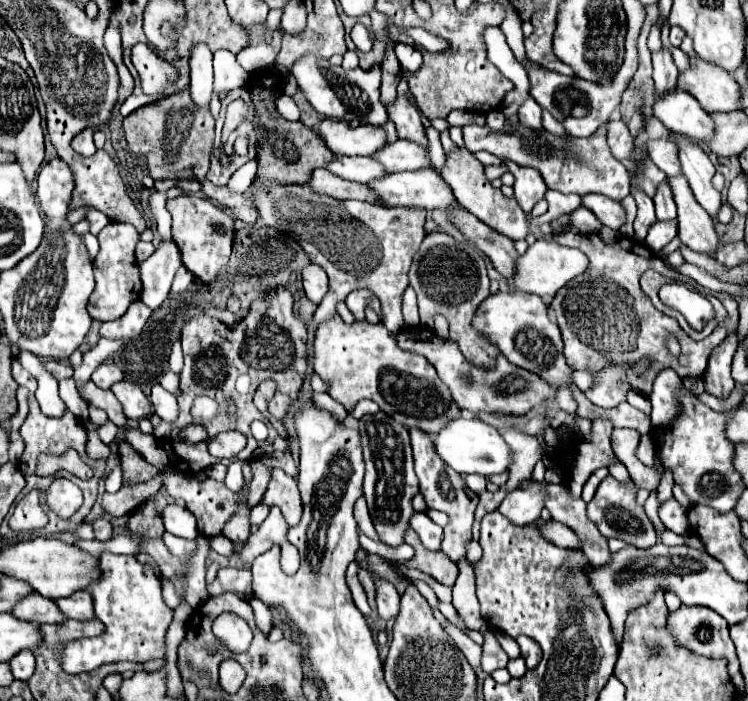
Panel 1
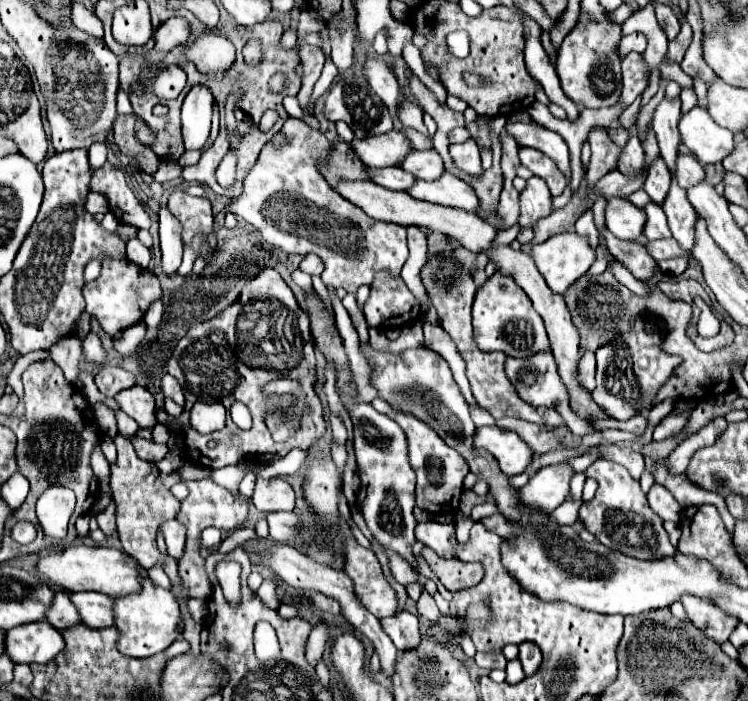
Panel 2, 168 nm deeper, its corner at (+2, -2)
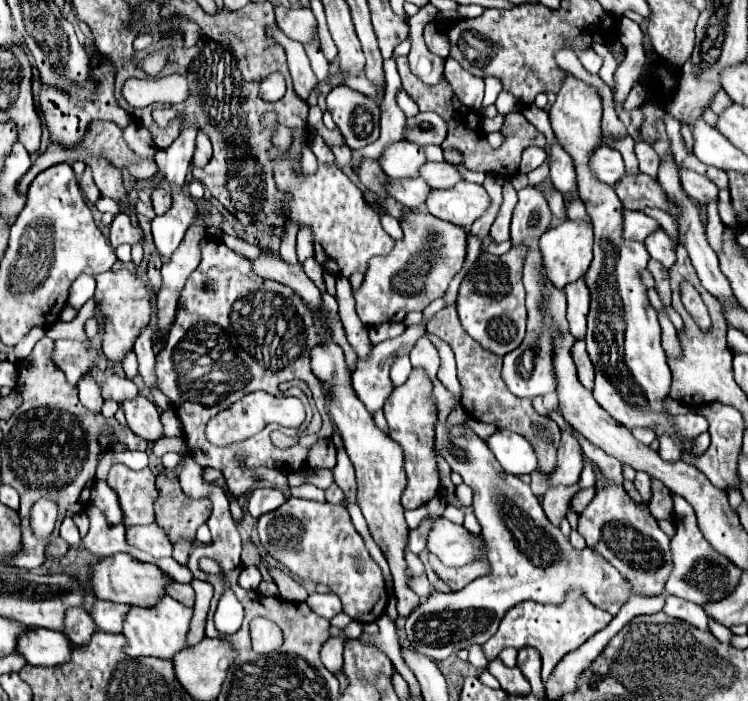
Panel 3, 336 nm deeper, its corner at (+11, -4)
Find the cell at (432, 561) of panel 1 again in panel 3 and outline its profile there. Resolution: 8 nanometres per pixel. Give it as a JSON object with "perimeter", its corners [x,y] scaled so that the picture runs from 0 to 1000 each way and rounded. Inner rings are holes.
{"perimeter":[[[575,792],[575,803],[578,803],[580,815],[602,835],[604,843],[620,840],[626,832],[631,832],[631,829],[639,826],[639,823],[652,820],[652,815],[655,815],[650,797],[626,803],[626,806],[620,806],[620,809],[594,809],[580,792]]]}

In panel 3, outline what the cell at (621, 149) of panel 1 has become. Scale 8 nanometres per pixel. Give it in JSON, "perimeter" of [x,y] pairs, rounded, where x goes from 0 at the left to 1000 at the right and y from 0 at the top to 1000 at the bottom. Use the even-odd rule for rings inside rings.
{"perimeter":[[[861,247],[837,250],[824,264],[824,275],[826,275],[834,298],[858,301],[864,295],[880,295],[893,304],[898,301],[898,295],[893,295],[893,278],[888,278],[888,270],[882,267],[880,255],[872,255]]]}

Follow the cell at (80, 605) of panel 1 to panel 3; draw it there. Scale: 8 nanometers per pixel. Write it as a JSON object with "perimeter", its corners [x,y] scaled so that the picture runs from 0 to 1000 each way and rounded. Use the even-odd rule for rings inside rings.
{"perimeter":[[[128,857],[123,866],[123,880],[134,900],[139,903],[163,903],[166,877],[174,872],[171,863],[150,860],[150,857]]]}

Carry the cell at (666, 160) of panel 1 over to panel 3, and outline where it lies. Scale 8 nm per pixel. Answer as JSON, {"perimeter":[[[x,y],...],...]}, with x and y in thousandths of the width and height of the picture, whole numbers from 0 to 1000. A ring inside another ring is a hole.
{"perimeter":[[[909,241],[909,258],[912,258],[914,275],[922,284],[928,284],[928,287],[933,287],[939,292],[944,292],[944,290],[949,290],[949,287],[955,287],[960,281],[960,267],[947,252],[930,250],[922,241]]]}

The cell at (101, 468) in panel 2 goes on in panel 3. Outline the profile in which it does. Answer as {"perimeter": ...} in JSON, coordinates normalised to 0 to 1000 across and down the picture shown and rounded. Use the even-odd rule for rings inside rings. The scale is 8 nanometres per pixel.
{"perimeter":[[[128,686],[123,695],[123,706],[120,706],[120,718],[128,720],[150,749],[163,746],[166,732],[160,729],[160,718],[155,712],[155,700],[150,700],[150,695],[144,695],[142,686]]]}

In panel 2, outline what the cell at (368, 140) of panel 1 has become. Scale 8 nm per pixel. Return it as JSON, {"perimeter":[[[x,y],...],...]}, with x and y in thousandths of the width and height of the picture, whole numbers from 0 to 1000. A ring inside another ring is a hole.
{"perimeter":[[[520,187],[509,195],[491,195],[480,201],[469,201],[477,224],[488,230],[491,238],[520,238],[533,235],[536,227],[549,215],[547,201],[536,187]]]}

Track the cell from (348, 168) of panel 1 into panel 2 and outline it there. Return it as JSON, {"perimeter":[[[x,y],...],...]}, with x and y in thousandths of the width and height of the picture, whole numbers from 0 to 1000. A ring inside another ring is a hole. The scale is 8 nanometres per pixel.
{"perimeter":[[[515,238],[515,241],[493,241],[493,255],[509,267],[525,270],[525,272],[541,272],[552,264],[555,252],[536,238]]]}

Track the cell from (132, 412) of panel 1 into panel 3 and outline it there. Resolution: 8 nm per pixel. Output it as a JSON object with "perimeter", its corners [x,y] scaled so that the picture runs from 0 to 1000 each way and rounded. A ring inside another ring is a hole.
{"perimeter":[[[184,563],[182,569],[163,575],[168,586],[168,603],[184,623],[195,626],[198,632],[206,632],[217,626],[217,601],[214,601],[214,583],[195,566]]]}

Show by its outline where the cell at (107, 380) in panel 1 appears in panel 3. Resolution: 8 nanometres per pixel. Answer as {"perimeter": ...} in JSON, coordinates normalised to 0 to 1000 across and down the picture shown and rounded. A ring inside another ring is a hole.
{"perimeter":[[[147,535],[136,546],[136,566],[139,569],[152,569],[155,575],[163,575],[168,569],[179,569],[184,563],[184,552],[158,535]]]}

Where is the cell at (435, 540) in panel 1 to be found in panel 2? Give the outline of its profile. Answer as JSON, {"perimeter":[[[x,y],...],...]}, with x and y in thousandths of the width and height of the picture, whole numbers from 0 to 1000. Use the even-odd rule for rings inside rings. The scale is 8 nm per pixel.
{"perimeter":[[[584,743],[557,746],[557,752],[555,752],[557,772],[576,780],[590,795],[606,795],[603,792],[603,775],[600,775],[603,760],[606,760],[606,749],[590,749]]]}

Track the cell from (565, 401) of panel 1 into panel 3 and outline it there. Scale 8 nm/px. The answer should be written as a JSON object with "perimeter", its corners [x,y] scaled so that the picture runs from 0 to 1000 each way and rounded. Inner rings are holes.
{"perimeter":[[[770,486],[765,492],[765,512],[773,526],[773,541],[783,555],[794,552],[794,521],[783,504],[783,486]]]}

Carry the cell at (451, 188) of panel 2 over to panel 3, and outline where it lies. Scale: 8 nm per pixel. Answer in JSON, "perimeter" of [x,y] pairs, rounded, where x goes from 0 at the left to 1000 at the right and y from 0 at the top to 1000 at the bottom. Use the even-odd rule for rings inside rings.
{"perimeter":[[[615,258],[604,270],[580,270],[572,278],[570,298],[586,312],[615,324],[628,324],[655,295],[655,281],[644,264]]]}

